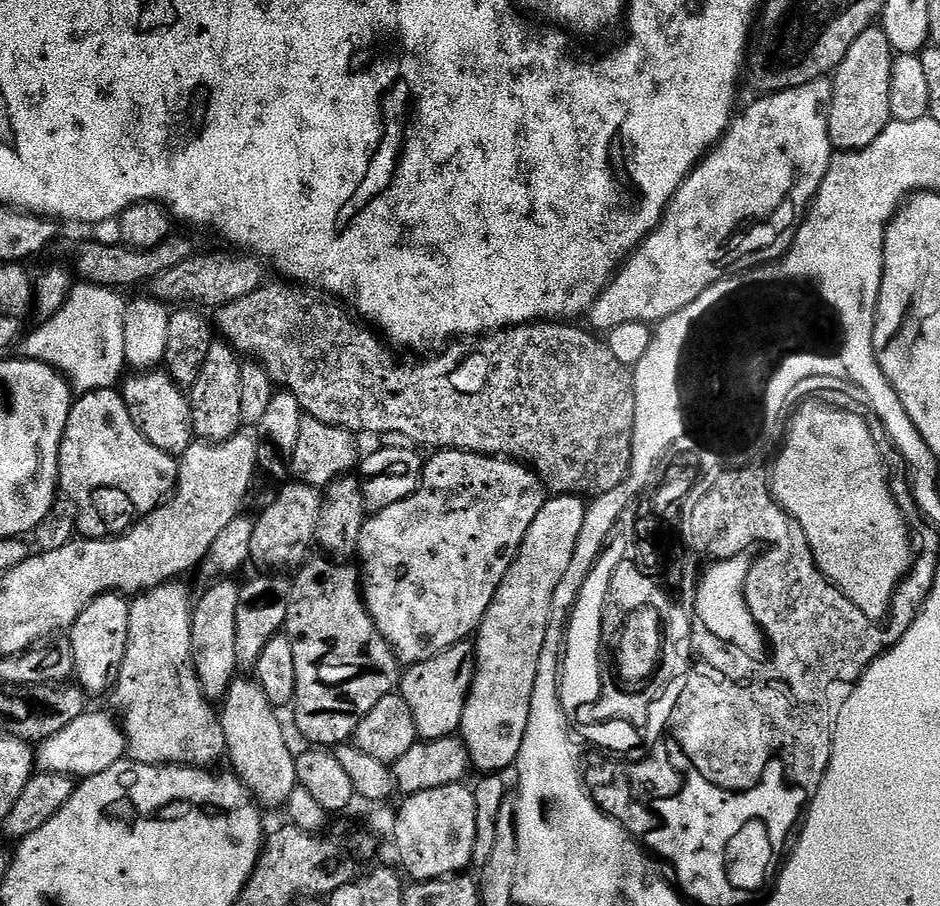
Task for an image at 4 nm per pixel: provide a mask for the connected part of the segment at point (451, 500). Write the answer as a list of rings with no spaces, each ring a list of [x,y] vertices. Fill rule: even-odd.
[[[440,450],[435,453],[432,461],[428,460],[423,465],[423,476],[420,477],[420,485],[415,492],[394,505],[386,507],[381,512],[376,512],[367,517],[364,525],[358,528],[358,556],[364,563],[362,567],[362,595],[365,607],[368,609],[368,617],[375,624],[379,639],[387,647],[391,648],[401,665],[411,666],[418,662],[426,662],[442,650],[446,650],[455,644],[465,643],[480,627],[482,618],[498,590],[504,575],[510,570],[510,566],[520,553],[522,542],[530,530],[530,522],[538,514],[538,510],[544,505],[546,499],[545,489],[542,487],[537,475],[531,468],[511,459],[497,458],[495,456],[483,456],[473,452],[454,452]]]

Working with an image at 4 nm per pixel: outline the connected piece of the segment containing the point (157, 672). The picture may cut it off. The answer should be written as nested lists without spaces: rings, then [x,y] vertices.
[[[169,582],[159,584],[157,588],[152,588],[148,592],[141,592],[131,601],[128,610],[128,641],[126,642],[125,658],[116,674],[114,687],[111,689],[112,704],[120,711],[119,719],[122,721],[124,734],[124,743],[126,745],[127,759],[133,760],[135,764],[159,764],[161,766],[183,766],[185,768],[211,769],[212,764],[216,764],[221,759],[225,759],[228,747],[226,746],[226,734],[220,725],[219,715],[212,710],[209,701],[203,692],[200,691],[200,685],[196,683],[196,673],[192,666],[192,614],[194,611],[193,601],[188,601],[188,592],[180,585],[180,582]]]

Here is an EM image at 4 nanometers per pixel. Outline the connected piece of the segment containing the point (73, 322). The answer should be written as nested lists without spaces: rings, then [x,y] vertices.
[[[81,283],[73,287],[62,310],[58,310],[54,318],[43,321],[39,325],[41,328],[36,328],[28,337],[27,335],[23,337],[23,340],[25,339],[23,355],[29,360],[48,364],[59,372],[77,393],[97,392],[103,388],[113,387],[117,383],[115,380],[119,381],[126,372],[123,354],[123,314],[126,300],[120,296],[123,295],[119,291],[99,288],[93,284]]]

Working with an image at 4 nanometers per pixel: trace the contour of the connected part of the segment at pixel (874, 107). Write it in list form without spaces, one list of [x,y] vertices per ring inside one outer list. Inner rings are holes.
[[[876,26],[867,28],[858,38],[854,38],[854,46],[846,54],[846,58],[836,67],[832,80],[832,105],[828,108],[828,133],[832,139],[833,149],[840,152],[858,152],[868,148],[878,134],[892,120],[890,110],[891,78],[894,65],[894,53],[886,34]]]

